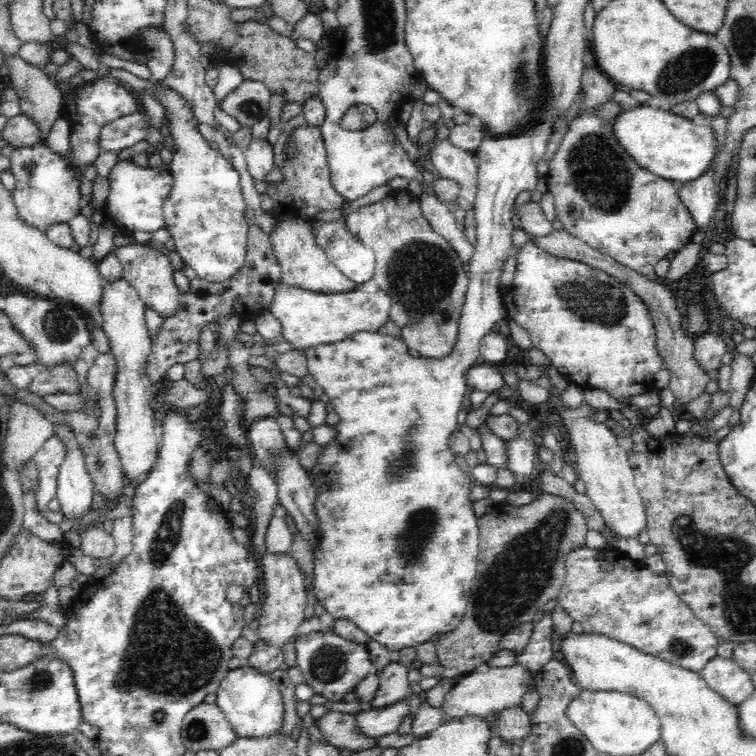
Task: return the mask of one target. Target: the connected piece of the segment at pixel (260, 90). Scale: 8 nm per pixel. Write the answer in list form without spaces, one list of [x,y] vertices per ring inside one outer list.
[[[256,80],[242,81],[222,102],[221,109],[234,116],[242,127],[250,127],[266,117],[268,100],[272,92],[264,83]]]

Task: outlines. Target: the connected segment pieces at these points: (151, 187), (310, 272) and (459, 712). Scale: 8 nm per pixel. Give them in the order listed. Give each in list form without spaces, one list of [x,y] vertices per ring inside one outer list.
[[[130,159],[118,161],[109,177],[110,195],[105,202],[103,210],[107,218],[114,221],[118,229],[126,234],[142,232],[156,232],[165,228],[163,213],[164,202],[168,199],[173,188],[173,177],[167,171],[160,172],[156,168],[138,167]]]
[[[304,123],[294,130],[290,136],[288,146],[290,146],[290,149],[294,149],[294,152],[284,157],[284,164],[282,164],[282,170],[280,170],[283,174],[283,181],[280,184],[272,184],[272,188],[268,190],[270,198],[274,201],[270,213],[276,216],[276,226],[274,226],[269,237],[272,240],[275,257],[281,267],[281,282],[288,286],[309,291],[324,291],[324,293],[339,293],[340,291],[356,289],[356,283],[342,274],[334,264],[330,263],[326,252],[316,244],[316,238],[314,238],[314,232],[312,232],[312,226],[314,226],[314,220],[316,220],[314,216],[318,212],[322,212],[322,210],[340,210],[344,206],[344,202],[347,202],[330,182],[326,139],[323,138],[321,126],[309,126],[309,124]]]
[[[516,663],[507,668],[479,668],[472,673],[460,675],[455,685],[447,691],[444,702],[439,706],[443,710],[443,722],[448,719],[458,719],[465,716],[486,718],[489,712],[507,709],[522,702],[522,696],[531,684],[535,685],[535,674],[528,673],[524,667]]]

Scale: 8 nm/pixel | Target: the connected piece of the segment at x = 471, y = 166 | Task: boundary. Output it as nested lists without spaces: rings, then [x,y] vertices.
[[[450,140],[429,144],[430,160],[442,178],[450,178],[464,189],[478,189],[478,162],[473,152],[457,148]]]

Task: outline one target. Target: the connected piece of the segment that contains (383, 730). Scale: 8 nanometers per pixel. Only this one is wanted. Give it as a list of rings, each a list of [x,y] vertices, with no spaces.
[[[409,695],[400,702],[394,702],[386,708],[370,708],[368,711],[360,711],[354,714],[357,727],[370,738],[392,734],[398,730],[402,719],[409,713]]]

